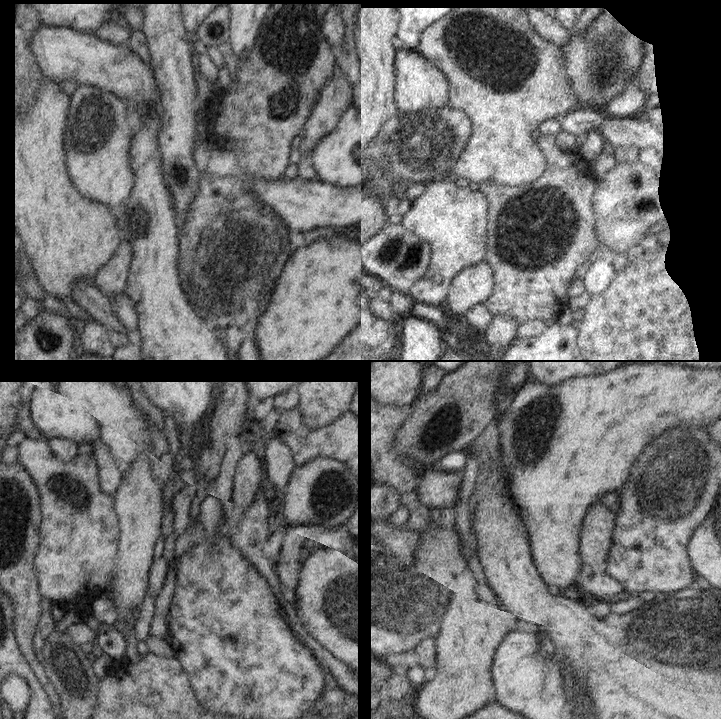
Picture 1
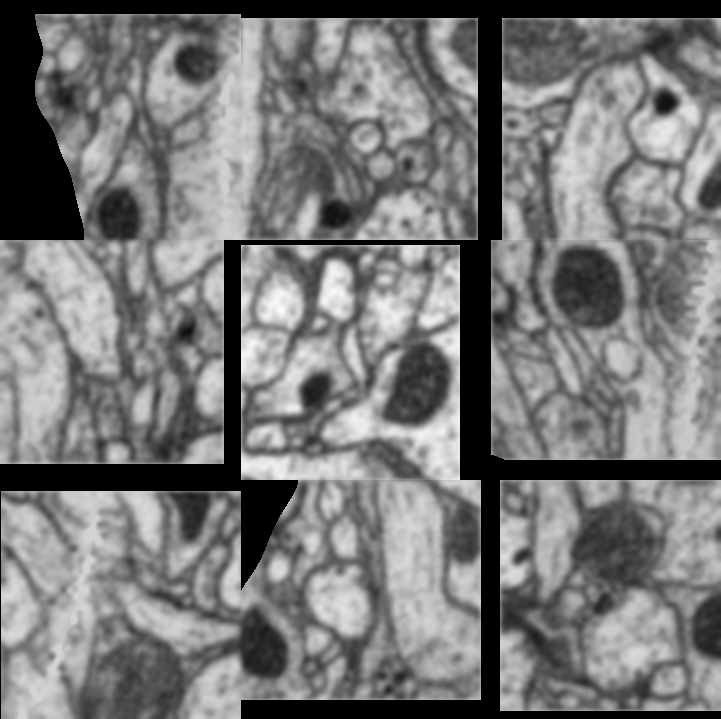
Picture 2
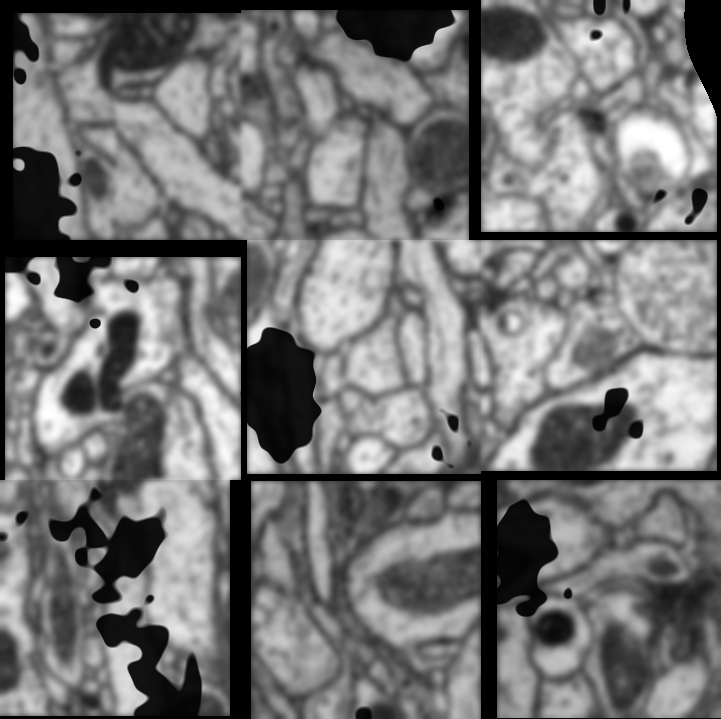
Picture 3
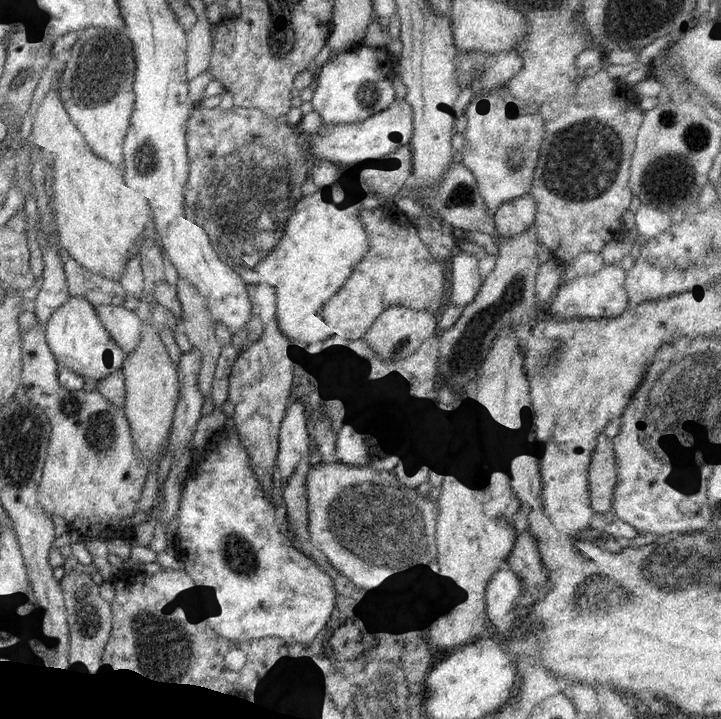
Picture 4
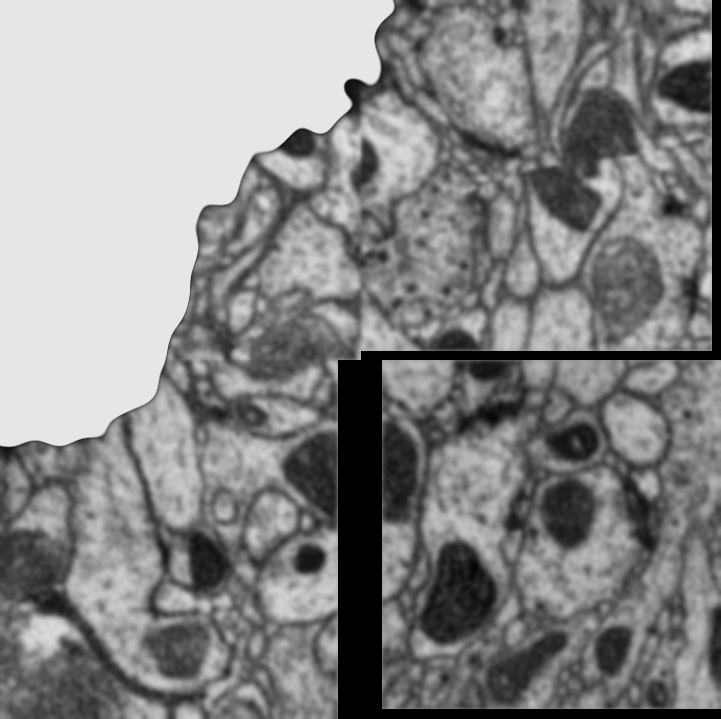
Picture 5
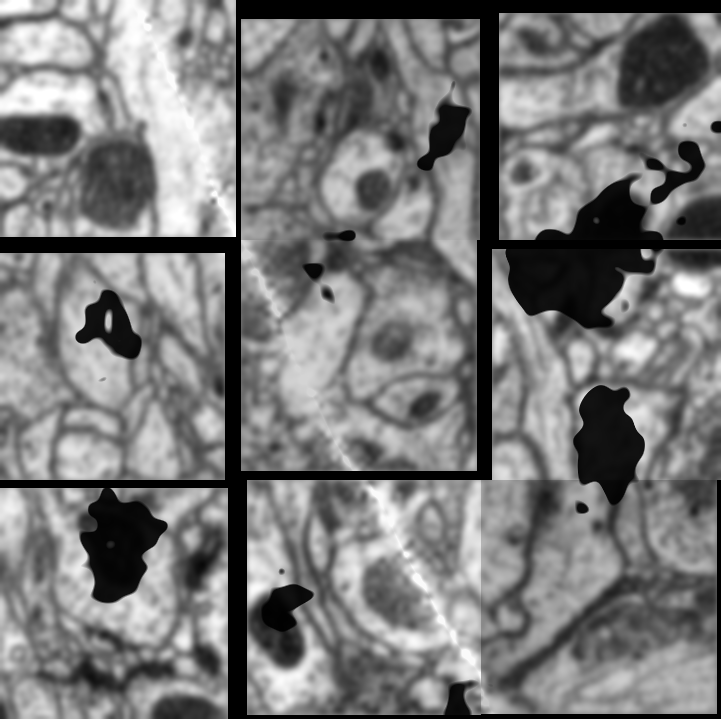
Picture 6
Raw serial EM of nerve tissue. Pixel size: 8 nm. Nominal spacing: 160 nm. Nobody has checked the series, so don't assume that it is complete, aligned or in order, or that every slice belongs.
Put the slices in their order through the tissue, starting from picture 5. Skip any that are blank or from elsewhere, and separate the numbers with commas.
5, 6, 4, 1, 2, 3

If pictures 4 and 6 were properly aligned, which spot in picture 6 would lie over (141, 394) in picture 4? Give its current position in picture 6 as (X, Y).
(153, 495)

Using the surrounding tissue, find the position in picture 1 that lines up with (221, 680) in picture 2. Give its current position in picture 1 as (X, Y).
(324, 252)

